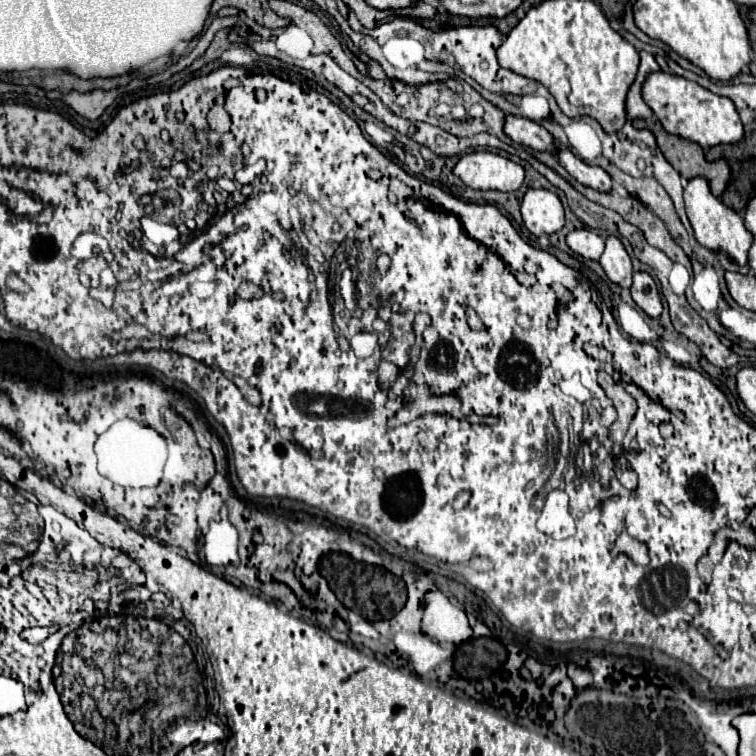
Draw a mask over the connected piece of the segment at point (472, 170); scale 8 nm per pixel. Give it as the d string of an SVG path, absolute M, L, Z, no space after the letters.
M472 152L462 156L454 166L454 174L474 190L512 192L524 182L522 166L494 152Z

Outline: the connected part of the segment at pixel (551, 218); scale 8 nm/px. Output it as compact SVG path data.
M528 190L520 204L524 226L534 236L550 236L564 226L564 208L550 190Z

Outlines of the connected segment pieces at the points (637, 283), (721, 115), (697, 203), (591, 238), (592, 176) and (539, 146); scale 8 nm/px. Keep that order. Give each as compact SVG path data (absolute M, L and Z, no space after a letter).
M636 272L636 274L634 274L634 284L632 284L630 292L632 292L632 300L634 300L650 318L658 318L658 316L662 314L660 294L658 294L656 282L652 280L650 274L646 274L646 272Z
M654 72L646 78L642 96L644 96L644 102L654 110L656 118L660 120L666 132L676 134L684 140L696 142L706 150L718 144L738 144L744 140L744 124L736 112L734 102L730 98L712 94L700 84L694 84L674 74Z
M692 178L688 186L684 188L684 202L686 202L686 214L690 218L690 224L694 228L694 236L700 242L700 246L726 254L730 260L734 260L738 266L744 266L748 260L748 250L752 246L752 234L744 228L744 220L740 214L736 214L732 208L722 204L712 192L704 178Z
M572 230L566 236L566 244L572 252L580 254L582 258L598 260L604 250L604 240L592 230Z
M560 148L560 156L558 162L568 170L568 174L572 178L576 178L580 184L594 188L598 192L610 192L612 190L612 180L608 176L608 172L604 172L600 166L590 166L586 162L582 162L580 158L576 158L570 150Z
M506 116L506 126L504 132L522 146L530 146L538 152L558 152L558 144L554 140L554 136L542 128L540 124L536 124L534 120L528 118L518 118L518 116Z

